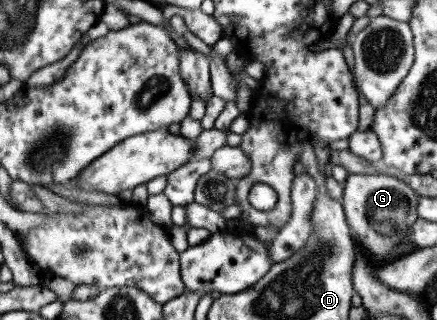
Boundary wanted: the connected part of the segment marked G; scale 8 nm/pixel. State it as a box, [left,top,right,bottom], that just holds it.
[340,172,418,259]

